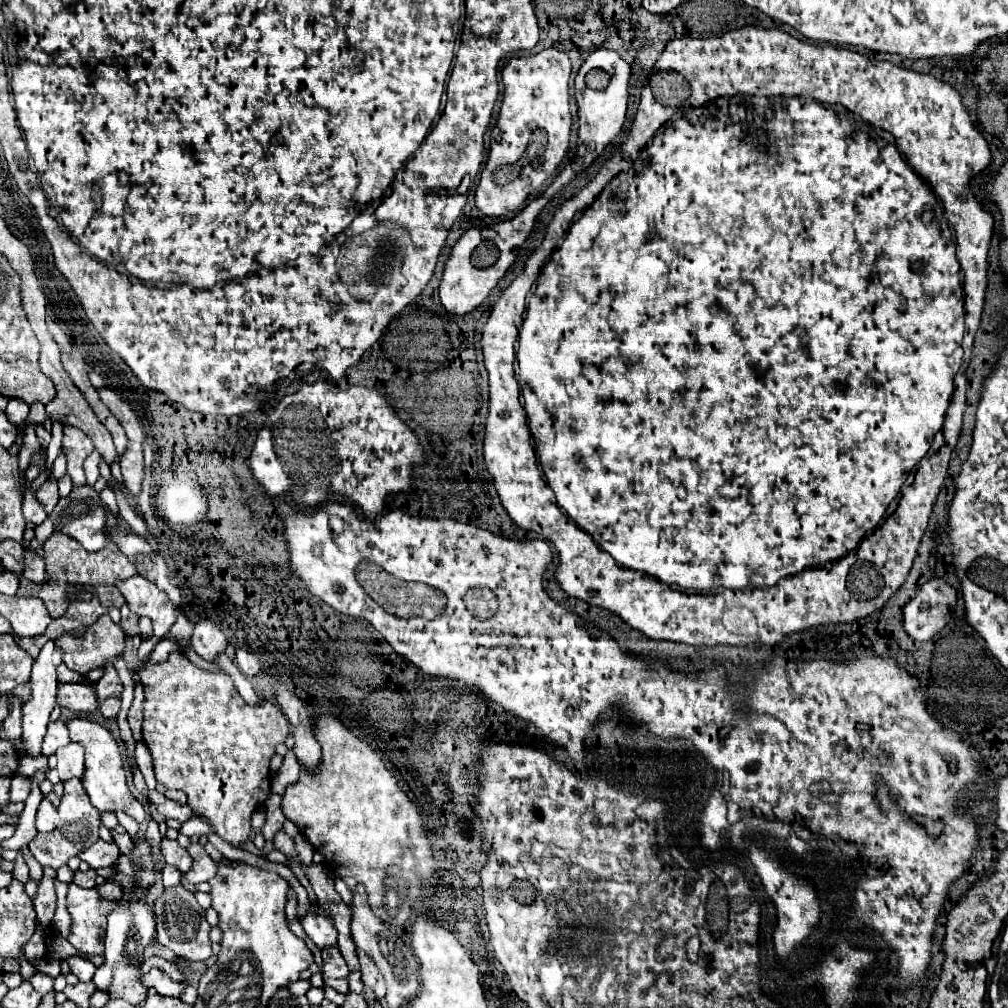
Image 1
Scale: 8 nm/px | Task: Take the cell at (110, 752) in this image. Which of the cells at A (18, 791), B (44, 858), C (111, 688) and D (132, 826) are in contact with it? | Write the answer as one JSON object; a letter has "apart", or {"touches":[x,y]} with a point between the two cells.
{"A":"apart","B":{"touches":[88,797]},"C":"apart","D":{"touches":[129,815]}}

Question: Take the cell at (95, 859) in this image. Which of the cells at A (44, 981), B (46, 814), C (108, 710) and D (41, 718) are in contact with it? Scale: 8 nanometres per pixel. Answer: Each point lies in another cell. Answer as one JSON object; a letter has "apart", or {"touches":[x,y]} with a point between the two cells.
{"A":"apart","B":"apart","C":"apart","D":"apart"}

